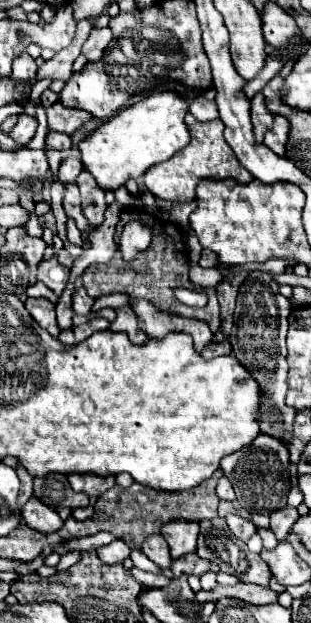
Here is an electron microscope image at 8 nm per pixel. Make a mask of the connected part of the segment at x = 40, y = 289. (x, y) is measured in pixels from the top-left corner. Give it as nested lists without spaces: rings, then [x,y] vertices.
[[[38,281],[31,287],[28,287],[26,293],[28,297],[34,297],[34,298],[44,297],[55,304],[59,299],[59,297],[55,295],[53,291],[51,291],[45,284],[41,283],[40,281]]]

